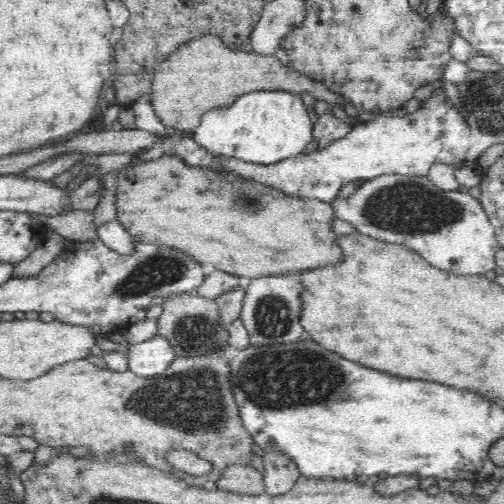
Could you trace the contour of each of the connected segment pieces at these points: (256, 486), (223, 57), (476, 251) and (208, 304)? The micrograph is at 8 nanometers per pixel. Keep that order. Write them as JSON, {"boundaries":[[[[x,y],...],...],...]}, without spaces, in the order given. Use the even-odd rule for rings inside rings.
{"boundaries":[[[[251,464],[227,466],[216,483],[220,490],[238,491],[240,494],[262,494],[265,490],[263,474]]],[[[202,34],[184,42],[157,67],[151,80],[150,93],[158,118],[168,128],[193,132],[206,111],[218,106],[230,106],[239,97],[238,94],[248,94],[250,91],[286,91],[296,95],[310,93],[326,100],[328,89],[322,83],[318,84],[294,68],[284,68],[275,54],[228,48],[219,36]]],[[[379,176],[363,182],[350,198],[338,197],[331,205],[336,210],[337,217],[353,225],[360,234],[379,241],[407,246],[440,270],[458,275],[486,275],[497,266],[495,256],[500,248],[496,240],[495,226],[490,222],[481,200],[469,193],[442,190],[427,176]]],[[[177,294],[163,302],[162,314],[157,318],[159,336],[166,338],[174,347],[176,357],[204,357],[216,352],[228,354],[232,359],[236,350],[230,348],[230,332],[224,322],[221,322],[221,313],[218,303],[199,295]]]]}

